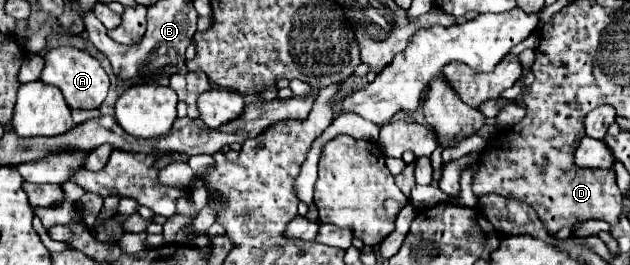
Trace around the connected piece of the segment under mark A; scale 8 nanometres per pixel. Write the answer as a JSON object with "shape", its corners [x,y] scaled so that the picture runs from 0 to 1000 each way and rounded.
{"shape":[[[114,174],[83,181],[70,204],[70,257],[63,272],[63,302],[95,332],[111,408],[156,408],[171,355],[171,279],[162,264],[159,234]]]}

